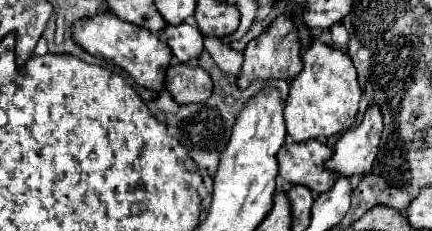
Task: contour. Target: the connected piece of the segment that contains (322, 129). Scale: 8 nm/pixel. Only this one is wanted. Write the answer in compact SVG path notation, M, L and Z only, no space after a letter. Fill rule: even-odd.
M313 43L303 53L303 65L303 71L295 77L295 81L291 81L291 89L285 101L287 133L293 137L293 141L307 141L351 129L359 109L361 87L357 83L357 73L349 55L341 49ZM313 67L319 67L319 73L313 73Z

